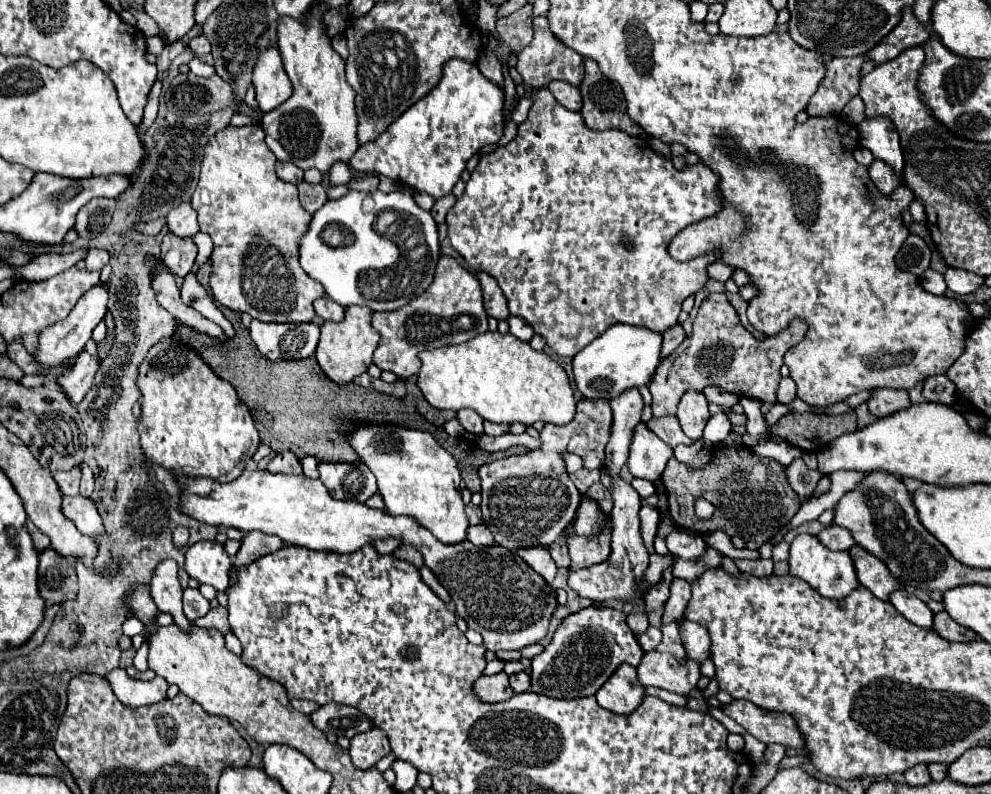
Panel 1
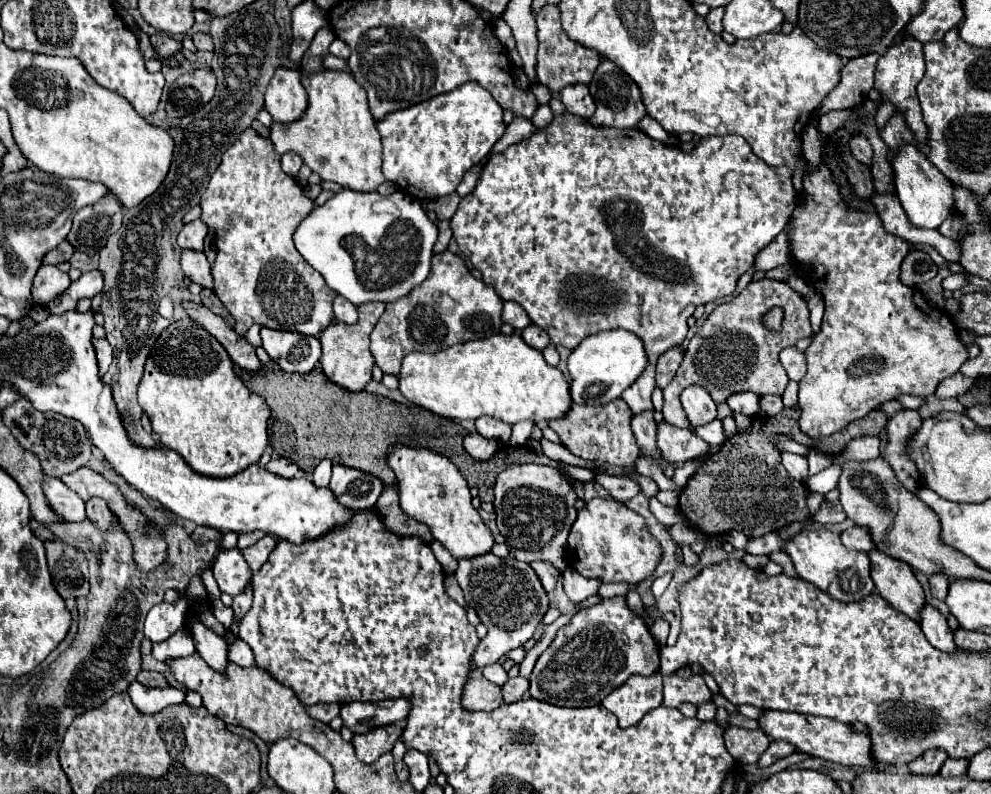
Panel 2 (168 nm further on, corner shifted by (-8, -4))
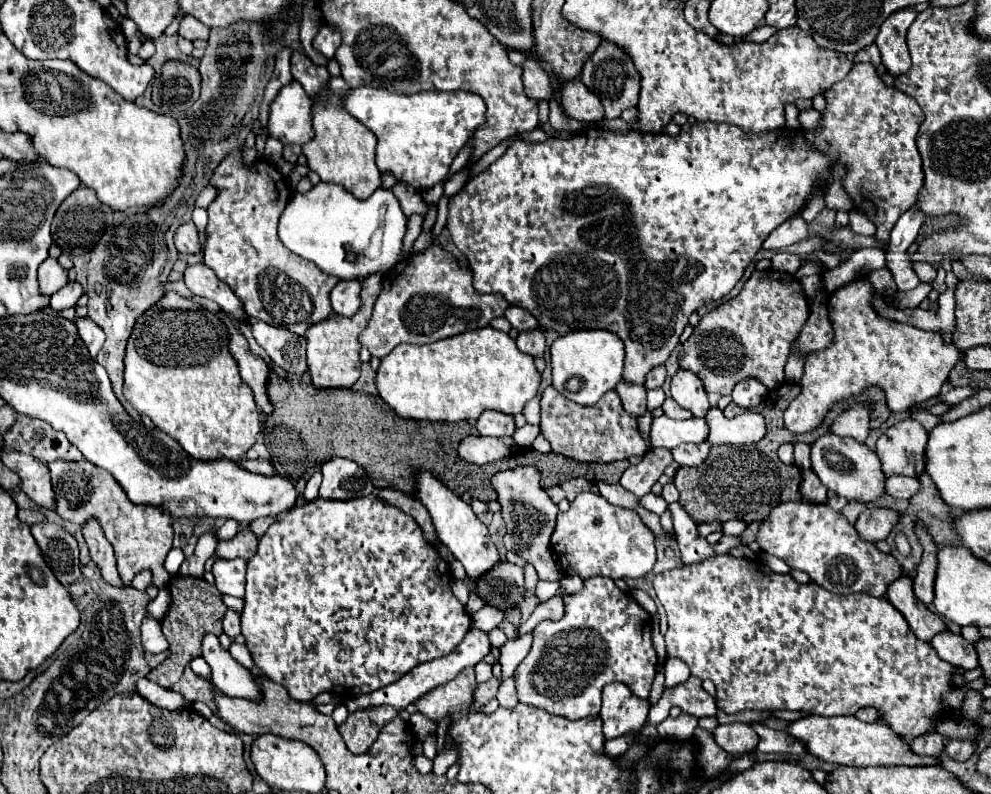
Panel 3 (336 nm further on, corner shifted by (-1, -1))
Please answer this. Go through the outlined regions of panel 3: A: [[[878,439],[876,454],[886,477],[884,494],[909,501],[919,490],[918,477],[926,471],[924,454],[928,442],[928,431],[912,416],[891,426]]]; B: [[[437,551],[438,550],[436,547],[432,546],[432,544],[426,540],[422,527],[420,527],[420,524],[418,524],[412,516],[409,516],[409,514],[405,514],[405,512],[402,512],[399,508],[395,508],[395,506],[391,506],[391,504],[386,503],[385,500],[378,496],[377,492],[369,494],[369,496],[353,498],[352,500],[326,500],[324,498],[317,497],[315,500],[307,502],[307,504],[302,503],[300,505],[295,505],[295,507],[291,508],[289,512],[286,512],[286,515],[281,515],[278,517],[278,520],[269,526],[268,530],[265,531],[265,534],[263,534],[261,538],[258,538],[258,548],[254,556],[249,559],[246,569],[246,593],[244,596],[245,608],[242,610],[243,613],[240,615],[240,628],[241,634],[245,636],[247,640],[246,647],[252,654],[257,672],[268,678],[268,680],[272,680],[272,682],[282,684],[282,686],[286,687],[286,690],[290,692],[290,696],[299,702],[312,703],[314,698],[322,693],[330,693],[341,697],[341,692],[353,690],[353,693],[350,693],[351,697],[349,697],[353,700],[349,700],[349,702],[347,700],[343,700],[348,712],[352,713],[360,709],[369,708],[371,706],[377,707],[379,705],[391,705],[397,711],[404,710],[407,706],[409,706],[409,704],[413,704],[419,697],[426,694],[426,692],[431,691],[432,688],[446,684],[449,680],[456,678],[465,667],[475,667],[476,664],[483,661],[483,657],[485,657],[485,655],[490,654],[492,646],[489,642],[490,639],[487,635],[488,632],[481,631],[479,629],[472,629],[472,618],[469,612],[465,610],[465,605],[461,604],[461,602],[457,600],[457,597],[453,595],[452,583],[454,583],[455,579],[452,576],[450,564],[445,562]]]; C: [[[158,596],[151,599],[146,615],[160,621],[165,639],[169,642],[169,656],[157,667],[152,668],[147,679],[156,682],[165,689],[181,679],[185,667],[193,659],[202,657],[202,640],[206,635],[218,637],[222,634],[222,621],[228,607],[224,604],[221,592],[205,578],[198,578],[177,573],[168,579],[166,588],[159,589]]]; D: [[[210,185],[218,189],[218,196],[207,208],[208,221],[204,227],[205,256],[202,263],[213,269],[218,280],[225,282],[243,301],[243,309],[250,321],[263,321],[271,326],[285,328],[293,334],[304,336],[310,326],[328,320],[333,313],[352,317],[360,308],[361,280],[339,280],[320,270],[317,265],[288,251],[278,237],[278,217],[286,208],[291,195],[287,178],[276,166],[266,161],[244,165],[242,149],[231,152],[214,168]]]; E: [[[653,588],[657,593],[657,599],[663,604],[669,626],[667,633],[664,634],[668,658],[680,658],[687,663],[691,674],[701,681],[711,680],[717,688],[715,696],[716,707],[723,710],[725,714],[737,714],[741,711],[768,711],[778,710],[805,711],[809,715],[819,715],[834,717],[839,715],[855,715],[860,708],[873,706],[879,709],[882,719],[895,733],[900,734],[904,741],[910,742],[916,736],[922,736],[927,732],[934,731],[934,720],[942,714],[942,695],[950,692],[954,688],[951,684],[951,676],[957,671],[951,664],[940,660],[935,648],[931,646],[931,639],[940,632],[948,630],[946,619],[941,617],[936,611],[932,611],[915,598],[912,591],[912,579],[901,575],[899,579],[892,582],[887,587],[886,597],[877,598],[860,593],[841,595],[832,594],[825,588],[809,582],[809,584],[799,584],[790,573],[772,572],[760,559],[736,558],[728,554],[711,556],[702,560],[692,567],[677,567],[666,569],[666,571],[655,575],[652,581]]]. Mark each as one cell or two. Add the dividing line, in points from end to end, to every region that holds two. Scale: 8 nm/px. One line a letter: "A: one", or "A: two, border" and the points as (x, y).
A: two, border (886, 477), (888, 475), (901, 474), (917, 478)
B: two, border (472, 629), (444, 656), (415, 665), (398, 679), (383, 687), (351, 696)
C: two, border (166, 587), (170, 599), (163, 617), (159, 620)
D: two, border (340, 281), (329, 293), (330, 306), (334, 312)
E: two, border (886, 597), (904, 618), (908, 627), (920, 639), (930, 643)

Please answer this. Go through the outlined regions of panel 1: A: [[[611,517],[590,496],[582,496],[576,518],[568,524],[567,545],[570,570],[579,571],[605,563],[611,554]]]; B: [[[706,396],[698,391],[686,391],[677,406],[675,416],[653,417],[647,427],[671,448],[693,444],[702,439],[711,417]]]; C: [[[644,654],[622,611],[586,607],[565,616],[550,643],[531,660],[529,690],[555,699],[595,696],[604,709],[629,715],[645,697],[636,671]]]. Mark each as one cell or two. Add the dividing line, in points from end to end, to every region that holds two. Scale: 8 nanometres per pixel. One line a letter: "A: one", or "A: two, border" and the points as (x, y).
A: two, border (605, 514), (602, 528), (593, 536), (576, 533), (572, 529), (572, 523)
B: two, border (675, 416), (681, 430), (694, 441)
C: two, border (635, 668), (630, 664), (623, 663), (594, 693), (595, 695)

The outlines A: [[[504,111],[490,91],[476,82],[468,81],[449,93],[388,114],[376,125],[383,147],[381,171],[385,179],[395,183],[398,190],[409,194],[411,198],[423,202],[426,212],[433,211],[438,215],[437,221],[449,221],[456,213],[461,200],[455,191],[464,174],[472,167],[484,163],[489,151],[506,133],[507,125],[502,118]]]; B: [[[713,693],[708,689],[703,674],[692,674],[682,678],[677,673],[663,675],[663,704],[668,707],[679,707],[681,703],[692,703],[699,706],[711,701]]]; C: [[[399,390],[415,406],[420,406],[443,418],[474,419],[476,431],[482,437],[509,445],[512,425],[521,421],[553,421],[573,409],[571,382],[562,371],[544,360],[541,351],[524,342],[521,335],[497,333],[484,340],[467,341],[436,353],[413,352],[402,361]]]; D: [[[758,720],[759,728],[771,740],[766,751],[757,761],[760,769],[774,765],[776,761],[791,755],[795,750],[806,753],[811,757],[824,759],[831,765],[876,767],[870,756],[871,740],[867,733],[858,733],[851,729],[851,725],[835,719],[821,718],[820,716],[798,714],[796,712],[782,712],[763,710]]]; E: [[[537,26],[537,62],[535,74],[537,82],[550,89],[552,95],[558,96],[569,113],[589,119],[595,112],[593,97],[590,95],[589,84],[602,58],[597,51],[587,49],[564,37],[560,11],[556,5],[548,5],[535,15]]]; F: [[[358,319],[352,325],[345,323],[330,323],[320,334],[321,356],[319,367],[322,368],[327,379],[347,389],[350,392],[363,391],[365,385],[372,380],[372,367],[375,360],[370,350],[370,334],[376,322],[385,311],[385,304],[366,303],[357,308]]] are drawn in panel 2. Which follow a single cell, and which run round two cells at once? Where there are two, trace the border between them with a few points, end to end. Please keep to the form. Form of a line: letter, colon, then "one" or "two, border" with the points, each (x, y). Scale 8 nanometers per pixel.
A: two, border (455, 192), (426, 199), (423, 202)
B: one
C: two, border (475, 420), (483, 415), (492, 415), (511, 425)
D: two, border (771, 741), (786, 741), (795, 749)
E: two, border (588, 86), (580, 83), (568, 84), (558, 95)
F: one

